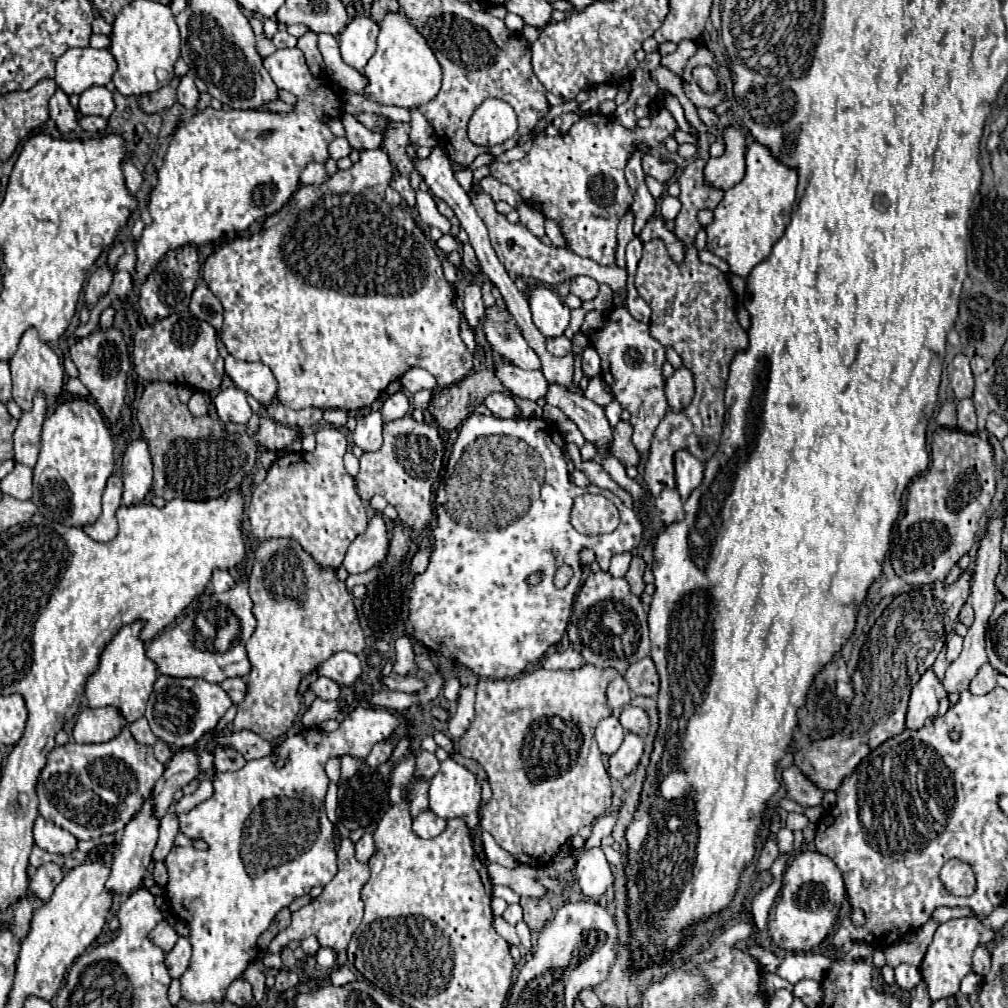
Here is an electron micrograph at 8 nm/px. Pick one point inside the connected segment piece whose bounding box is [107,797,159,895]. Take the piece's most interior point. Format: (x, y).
(133, 859)

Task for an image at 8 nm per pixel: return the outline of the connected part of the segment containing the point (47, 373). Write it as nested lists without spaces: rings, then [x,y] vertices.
[[[29,327],[21,341],[19,341],[19,347],[15,351],[15,355],[11,357],[9,361],[11,365],[11,381],[13,381],[13,399],[17,401],[17,405],[27,411],[31,407],[31,401],[33,401],[33,395],[35,391],[45,391],[47,397],[55,397],[63,391],[63,383],[65,383],[65,373],[63,373],[63,367],[61,367],[61,361],[59,357],[55,355],[55,351],[43,343],[39,339],[39,333],[35,327]]]

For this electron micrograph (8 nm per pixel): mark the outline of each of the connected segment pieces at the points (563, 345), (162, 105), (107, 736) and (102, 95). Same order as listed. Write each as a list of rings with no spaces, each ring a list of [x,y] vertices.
[[[565,335],[551,337],[551,339],[547,339],[547,351],[549,351],[553,357],[563,357],[563,355],[571,353],[571,341],[569,341]]]
[[[173,77],[165,87],[161,87],[159,91],[151,93],[151,95],[143,95],[139,99],[139,105],[145,113],[159,113],[163,109],[169,109],[175,103],[175,91],[179,87],[181,77]]]
[[[87,707],[79,713],[73,727],[73,739],[77,743],[107,743],[117,737],[125,725],[127,721],[117,707]]]
[[[93,85],[81,93],[81,99],[79,99],[81,115],[101,115],[107,119],[113,113],[113,109],[115,109],[113,93],[107,87]]]

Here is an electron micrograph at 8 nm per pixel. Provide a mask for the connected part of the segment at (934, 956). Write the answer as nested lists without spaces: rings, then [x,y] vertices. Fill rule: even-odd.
[[[959,917],[959,919],[951,919],[947,923],[941,923],[933,935],[931,947],[927,949],[923,963],[921,963],[921,975],[927,983],[929,995],[933,1001],[937,999],[945,999],[951,997],[955,993],[959,993],[959,983],[961,979],[971,971],[971,957],[973,951],[981,945],[981,943],[991,943],[997,937],[995,929],[987,929],[979,917]],[[985,933],[989,939],[985,939]]]

